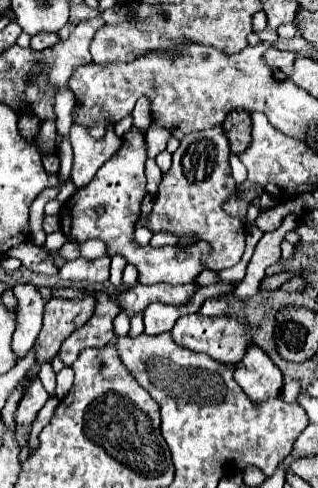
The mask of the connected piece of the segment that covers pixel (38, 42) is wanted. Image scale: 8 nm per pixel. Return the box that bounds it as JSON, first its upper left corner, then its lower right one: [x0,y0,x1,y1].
[30,33,60,51]

